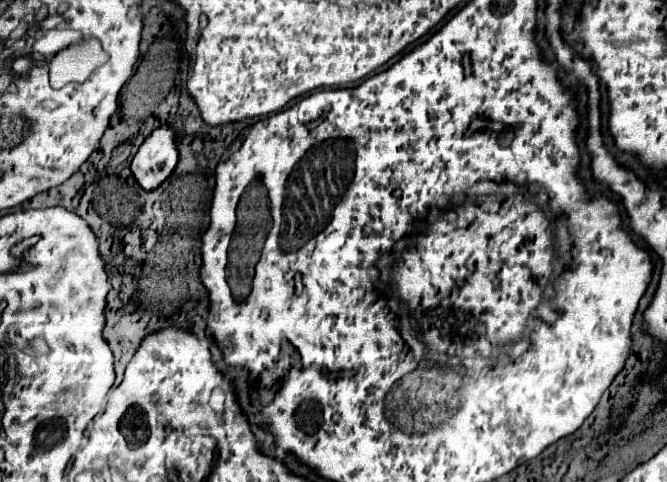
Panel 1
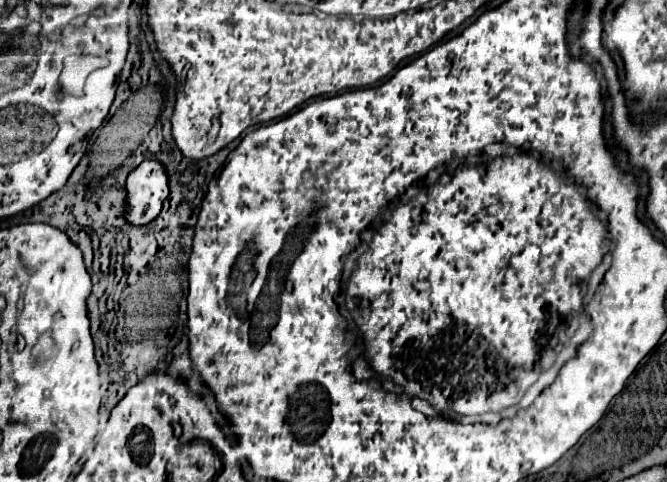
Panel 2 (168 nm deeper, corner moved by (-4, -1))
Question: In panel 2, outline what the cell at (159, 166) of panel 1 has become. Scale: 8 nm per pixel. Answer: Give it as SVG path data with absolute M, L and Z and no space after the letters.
M144 160L128 174L126 180L126 212L124 218L132 226L144 226L152 222L168 196L168 176L160 162Z

